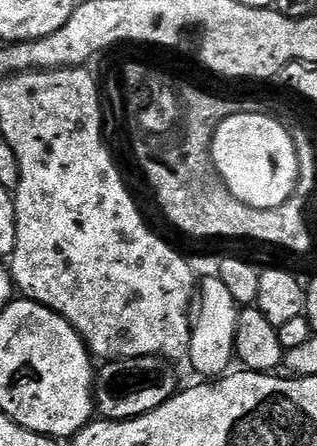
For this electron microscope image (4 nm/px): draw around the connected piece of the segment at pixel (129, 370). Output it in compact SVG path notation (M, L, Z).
M139 356L101 363L94 376L94 408L99 419L129 420L150 414L150 410L158 410L162 402L178 391L172 368L173 365L163 356Z

